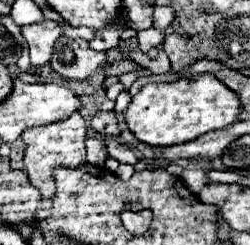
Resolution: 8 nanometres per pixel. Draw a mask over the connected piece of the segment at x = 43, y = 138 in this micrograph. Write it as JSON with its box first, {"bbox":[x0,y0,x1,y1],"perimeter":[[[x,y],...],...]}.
{"bbox":[21,113,87,199],"perimeter":[[[79,113],[71,115],[65,121],[57,121],[57,123],[43,125],[43,127],[31,127],[21,135],[21,139],[25,143],[25,169],[27,169],[29,181],[33,187],[37,187],[41,191],[41,195],[45,199],[55,195],[53,169],[57,169],[57,167],[77,169],[77,167],[83,167],[83,163],[87,163],[85,137],[87,137],[87,125]]]}

